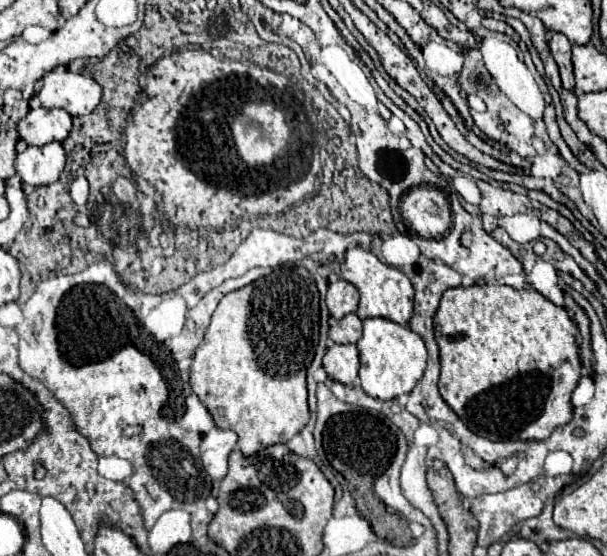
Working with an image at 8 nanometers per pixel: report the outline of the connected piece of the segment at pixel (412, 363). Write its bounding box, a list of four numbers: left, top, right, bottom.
[357,318,427,400]

